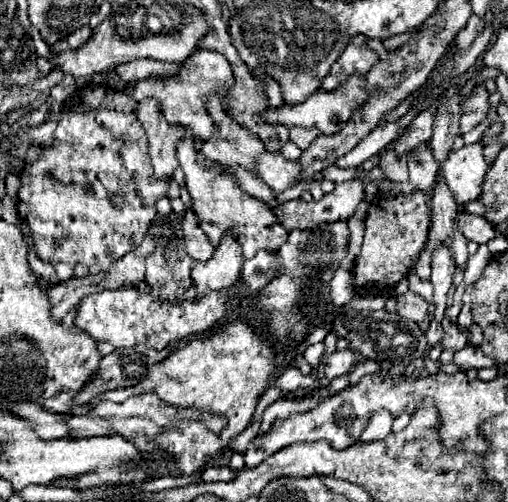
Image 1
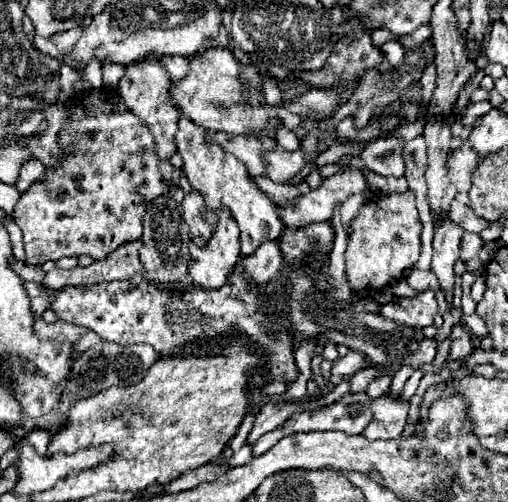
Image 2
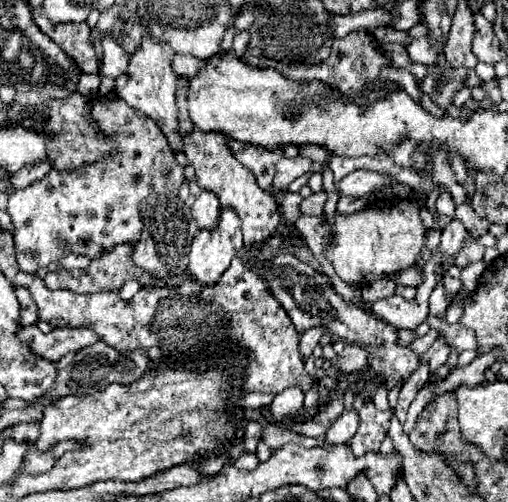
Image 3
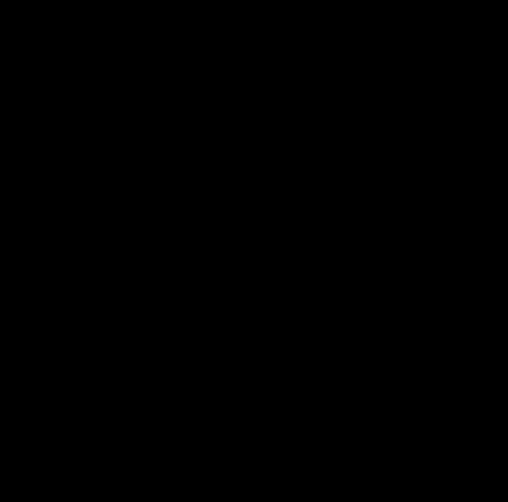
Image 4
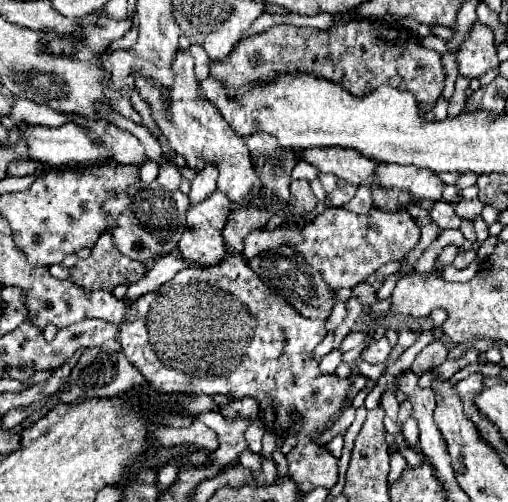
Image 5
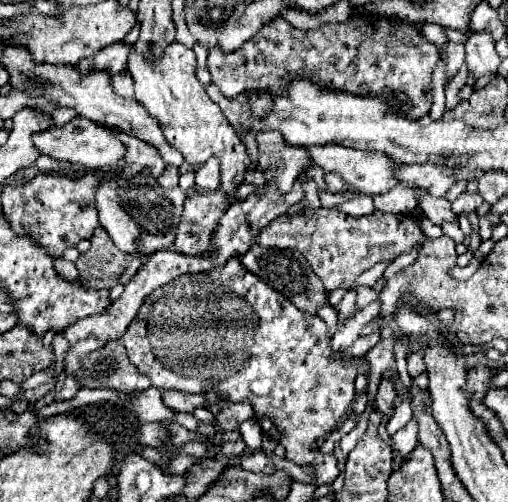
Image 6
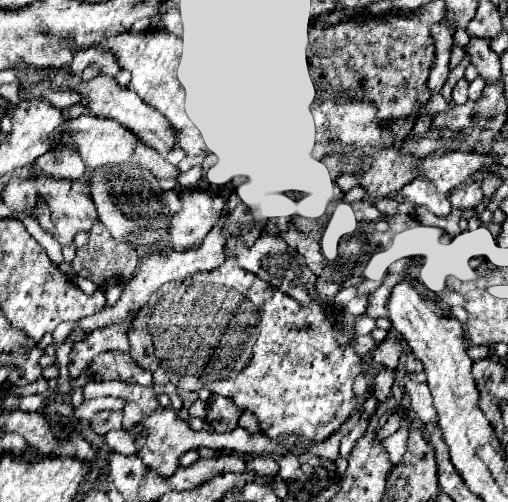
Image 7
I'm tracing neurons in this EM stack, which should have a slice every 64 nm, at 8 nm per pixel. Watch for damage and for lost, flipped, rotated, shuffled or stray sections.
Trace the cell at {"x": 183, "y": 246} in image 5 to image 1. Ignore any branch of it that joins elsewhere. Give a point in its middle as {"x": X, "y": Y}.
{"x": 223, "y": 272}

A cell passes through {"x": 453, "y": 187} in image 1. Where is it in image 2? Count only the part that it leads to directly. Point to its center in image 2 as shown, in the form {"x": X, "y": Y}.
{"x": 462, "y": 163}

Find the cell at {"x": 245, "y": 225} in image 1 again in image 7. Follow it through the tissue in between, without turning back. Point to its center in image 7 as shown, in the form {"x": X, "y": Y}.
{"x": 163, "y": 75}

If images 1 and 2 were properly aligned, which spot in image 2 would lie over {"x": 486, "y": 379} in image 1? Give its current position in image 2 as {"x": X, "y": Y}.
{"x": 500, "y": 381}

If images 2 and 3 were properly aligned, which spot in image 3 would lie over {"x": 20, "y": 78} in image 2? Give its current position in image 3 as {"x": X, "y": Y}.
{"x": 29, "y": 71}

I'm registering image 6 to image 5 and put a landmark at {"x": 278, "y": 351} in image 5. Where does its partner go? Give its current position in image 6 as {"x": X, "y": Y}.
{"x": 278, "y": 351}

